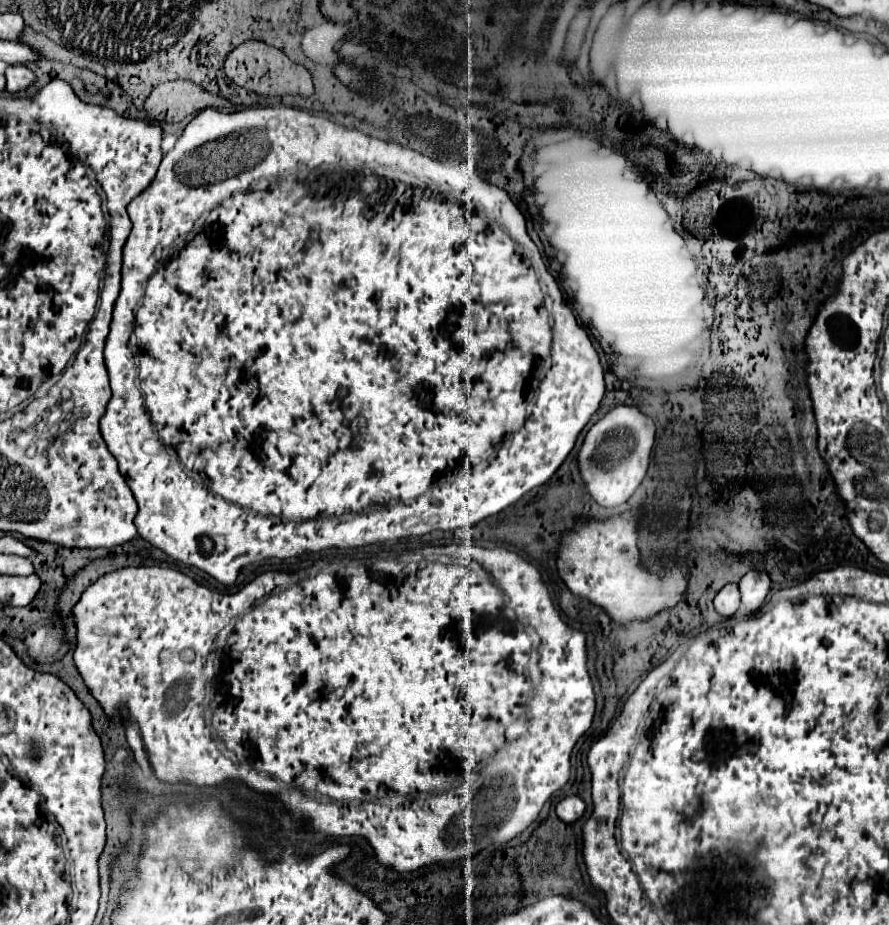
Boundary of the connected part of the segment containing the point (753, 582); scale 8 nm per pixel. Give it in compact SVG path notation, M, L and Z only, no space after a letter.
M747 571L739 581L739 589L745 611L753 613L763 605L767 593L771 591L771 579L765 571Z

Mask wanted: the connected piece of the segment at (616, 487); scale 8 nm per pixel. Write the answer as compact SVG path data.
M617 405L589 429L585 443L579 451L579 467L591 497L599 505L617 507L629 501L629 497L635 493L635 489L641 485L647 473L653 441L655 441L653 419L641 413L639 407L631 405Z

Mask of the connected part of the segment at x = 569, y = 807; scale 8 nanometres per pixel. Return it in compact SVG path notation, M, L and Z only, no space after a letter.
M571 795L571 797L565 797L561 799L557 805L555 805L555 813L561 821L565 823L573 823L575 819L579 819L583 813L585 813L585 803L577 797L577 795Z

